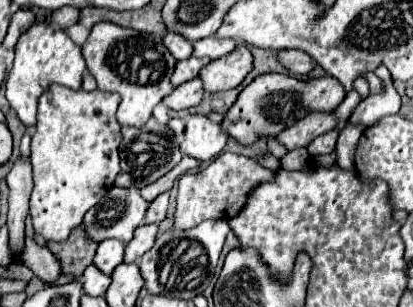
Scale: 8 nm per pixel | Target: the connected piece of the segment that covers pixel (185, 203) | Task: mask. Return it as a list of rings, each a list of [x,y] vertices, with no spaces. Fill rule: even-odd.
[[[223,152],[217,158],[213,158],[207,166],[203,166],[199,172],[187,172],[179,178],[173,228],[189,230],[209,218],[231,220],[233,216],[237,216],[241,212],[241,208],[245,206],[245,202],[255,186],[259,186],[261,182],[273,182],[273,180],[275,180],[275,174],[269,172],[267,168],[259,166],[257,160],[241,156],[241,154]]]

